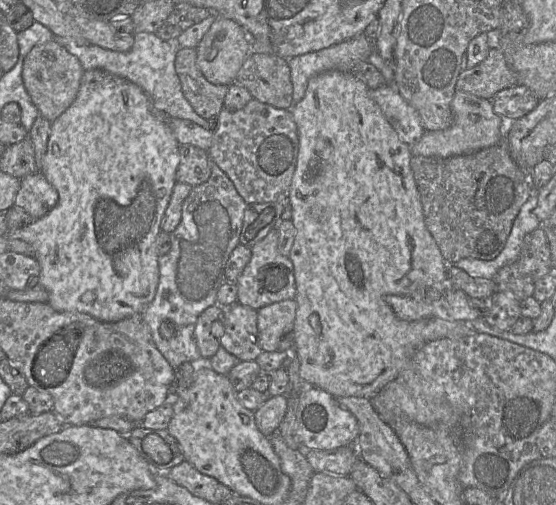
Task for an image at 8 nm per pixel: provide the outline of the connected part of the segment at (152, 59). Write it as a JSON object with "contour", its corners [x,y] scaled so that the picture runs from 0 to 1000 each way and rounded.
{"contour":[[[241,65],[241,87],[228,103],[212,103],[169,87],[142,89],[126,73],[97,71],[97,81],[137,111],[151,139],[182,137],[248,168],[270,194],[275,210],[309,234],[338,236],[376,255],[372,238],[360,232],[333,194],[322,150],[315,139],[315,115],[326,93],[320,83],[293,79],[281,65]]]}

